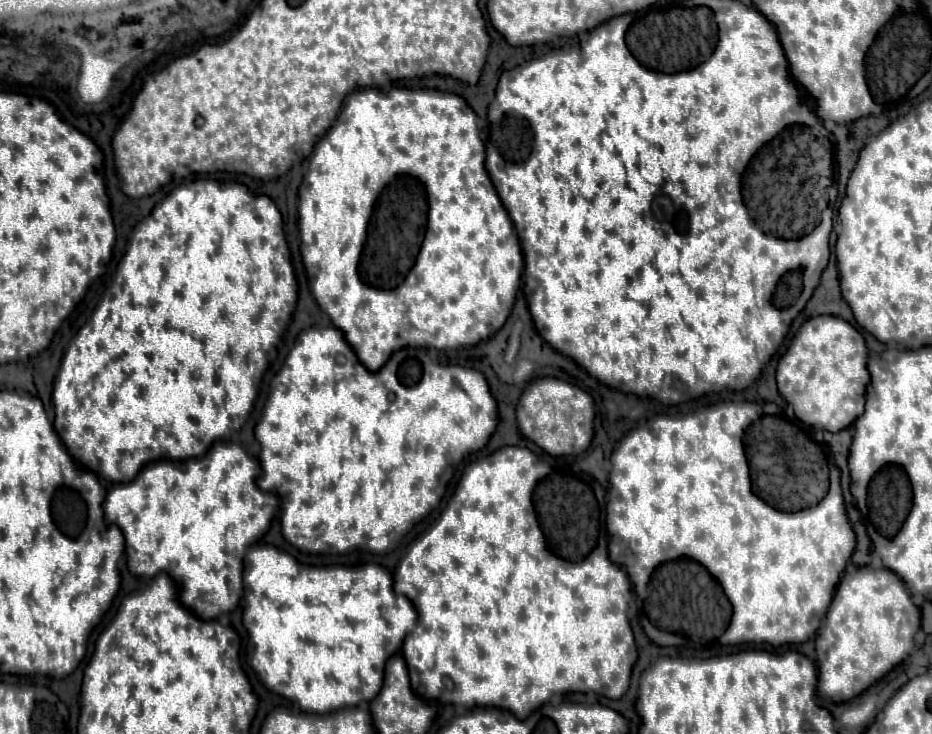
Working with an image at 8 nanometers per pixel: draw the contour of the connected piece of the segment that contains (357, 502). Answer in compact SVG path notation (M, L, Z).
M291 323L285 333L292 333L295 336L295 342L291 349L286 349L284 347L283 340L278 347L277 356L280 355L279 351L289 351L287 355L285 355L286 359L281 366L281 369L277 372L271 382L271 389L266 400L263 413L261 419L255 426L255 438L259 440L259 444L261 444L261 452L259 452L259 468L261 468L261 474L259 474L259 478L257 478L257 486L261 488L261 490L265 490L265 492L275 492L279 498L281 498L281 534L283 534L283 538L291 544L291 546L295 546L299 552L303 552L303 554L345 554L345 552L351 552L353 548L355 550L365 550L365 552L375 552L375 554L381 554L381 552L387 552L389 548L393 550L395 548L395 544L399 542L399 538L417 522L417 520L421 520L425 514L429 514L437 504L439 504L439 500L441 500L441 496L443 496L443 492L445 492L445 486L447 486L447 482L451 480L451 476L453 476L453 470L455 470L455 466L463 460L463 456L465 454L469 454L469 452L475 452L475 450L481 450L487 442L489 442L489 438L491 438L491 434L493 434L493 430L495 430L495 424L497 424L497 404L495 404L495 400L493 400L493 396L491 396L491 392L489 392L489 386L487 386L487 380L485 380L485 376L481 374L481 372L477 372L477 370L469 370L469 368L461 368L461 366L439 366L439 364L433 364L431 360L429 360L429 356L427 356L427 352L425 350L399 350L399 352L395 352L389 360L387 360L387 364L379 370L379 372L369 372L369 370L365 370L365 366L359 362L359 358L355 356L355 352L351 350L351 346L345 342L345 338L343 338L343 334L339 332L339 330L335 330L335 327L330 324L329 328L307 328L306 330L303 328L299 328L299 326Z

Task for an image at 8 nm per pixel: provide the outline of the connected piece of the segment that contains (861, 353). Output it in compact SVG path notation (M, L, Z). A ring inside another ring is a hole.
M815 316L801 326L789 350L781 358L777 366L777 388L785 402L793 406L793 412L799 422L829 432L839 432L843 428L849 428L855 422L855 418L863 414L865 386L869 382L869 372L865 364L867 364L865 338L849 322L837 316Z

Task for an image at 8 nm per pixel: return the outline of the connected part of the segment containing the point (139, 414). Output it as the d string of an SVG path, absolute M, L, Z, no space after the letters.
M201 178L201 180L193 180L193 182L189 182L189 184L177 186L177 188L175 188L173 192L169 192L159 204L155 204L155 206L151 208L151 212L141 220L139 228L137 228L135 234L133 234L133 242L129 244L125 256L121 258L121 262L119 262L119 266L117 266L117 276L115 276L113 286L109 288L109 296L107 296L107 298L103 300L103 304L95 310L93 318L91 318L91 320L79 330L79 334L71 340L71 344L69 344L65 356L63 356L61 368L59 368L57 378L55 378L55 384L53 384L55 430L57 430L59 438L61 438L63 444L67 446L69 454L71 454L85 470L89 470L89 472L93 472L93 474L97 474L97 476L101 476L103 480L109 480L109 482L131 482L131 480L137 476L137 472L139 472L145 464L155 462L153 458L161 458L161 460L185 460L185 458L203 456L215 442L221 442L221 438L223 438L223 440L229 440L231 434L237 432L237 430L243 426L243 422L245 422L245 418L247 418L247 414L249 414L249 410L251 410L251 404L253 404L253 400L255 400L255 396L257 396L257 382L261 380L261 376L263 376L263 372L265 372L265 368L267 368L267 364L269 364L269 352L271 352L271 348L273 348L273 346L277 344L279 338L281 338L283 330L285 330L285 326L287 326L287 320L289 320L289 316L291 316L291 312L293 312L293 308L295 308L295 302L297 302L297 282L295 282L293 266L291 266L291 260L289 260L289 248L287 248L287 242L285 242L285 234L283 234L283 220L281 220L281 214L279 214L277 206L273 204L273 200L269 200L267 196L251 196L251 194L247 192L245 186L235 184L235 182L223 184L223 182L217 182L217 180L205 180L205 178Z

